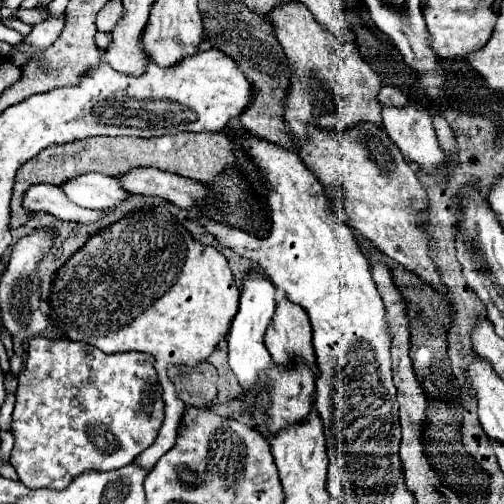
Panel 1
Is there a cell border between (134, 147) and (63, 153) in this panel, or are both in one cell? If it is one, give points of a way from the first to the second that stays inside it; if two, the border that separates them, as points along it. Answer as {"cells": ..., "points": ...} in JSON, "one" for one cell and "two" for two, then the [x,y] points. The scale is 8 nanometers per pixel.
{"cells":"one","points":[[79,146]]}

